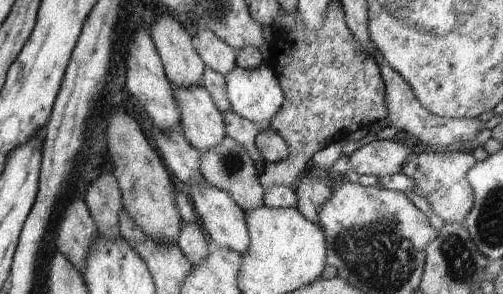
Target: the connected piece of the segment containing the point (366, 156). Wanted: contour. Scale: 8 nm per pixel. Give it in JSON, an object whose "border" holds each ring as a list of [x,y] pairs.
{"border":[[[401,138],[393,140],[374,140],[349,155],[352,169],[358,175],[371,175],[379,178],[382,176],[400,173],[402,165],[406,162],[406,158],[411,154],[410,146],[403,143]]]}

